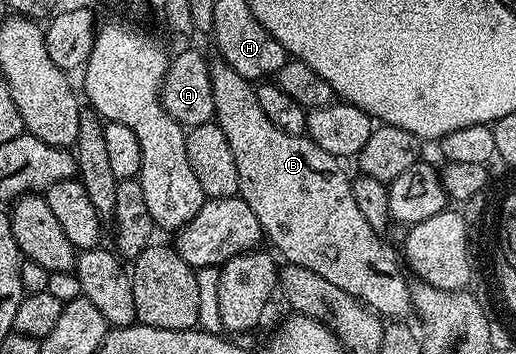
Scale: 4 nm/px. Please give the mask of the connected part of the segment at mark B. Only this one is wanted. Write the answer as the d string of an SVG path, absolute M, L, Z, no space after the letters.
M220 57L210 63L210 80L214 119L218 127L224 129L224 137L228 137L228 145L232 145L232 158L236 160L238 195L246 202L248 209L256 213L263 236L268 243L270 239L269 246L279 256L282 254L286 263L295 263L304 269L312 269L312 273L320 273L320 277L332 281L332 285L344 289L344 293L362 300L379 316L394 321L405 320L405 315L410 315L412 311L411 284L402 276L393 253L382 244L383 236L375 232L364 219L364 213L360 213L356 197L353 196L351 176L346 176L345 169L338 164L341 162L335 156L324 153L324 149L320 149L320 145L306 135L293 135L284 133L284 129L276 129L276 125L264 117L264 109L260 109L255 84L240 77L240 73L236 73L236 69L232 69L232 65Z

